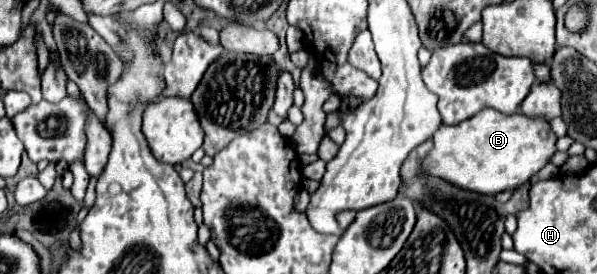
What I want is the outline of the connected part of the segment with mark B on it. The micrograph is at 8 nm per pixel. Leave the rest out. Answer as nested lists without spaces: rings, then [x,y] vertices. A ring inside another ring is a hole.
[[[484,109],[482,113],[476,113],[474,117],[458,123],[458,125],[442,125],[434,133],[434,149],[424,159],[424,171],[436,177],[442,177],[462,189],[470,189],[476,193],[496,195],[506,189],[514,189],[522,183],[526,183],[534,173],[538,173],[556,153],[556,135],[550,127],[550,123],[542,117],[526,117],[522,113],[504,115],[496,109]]]

